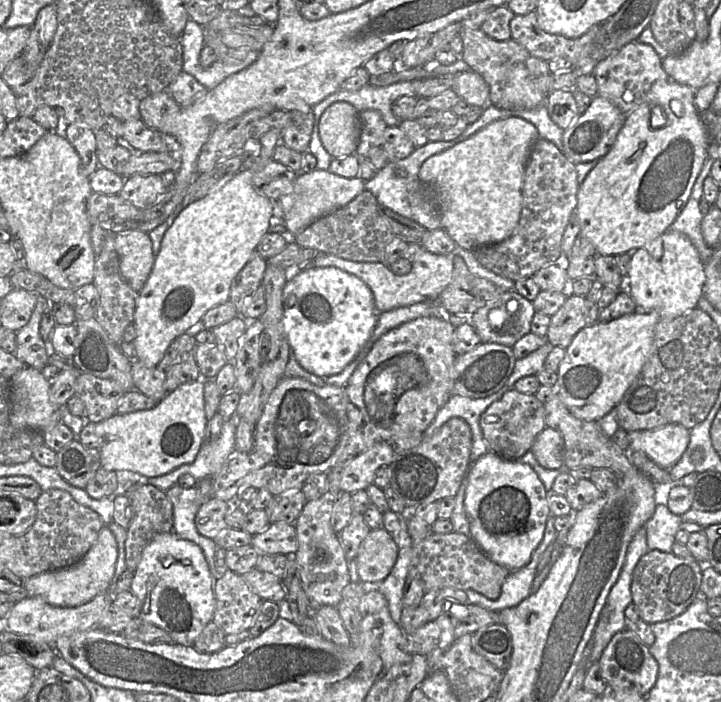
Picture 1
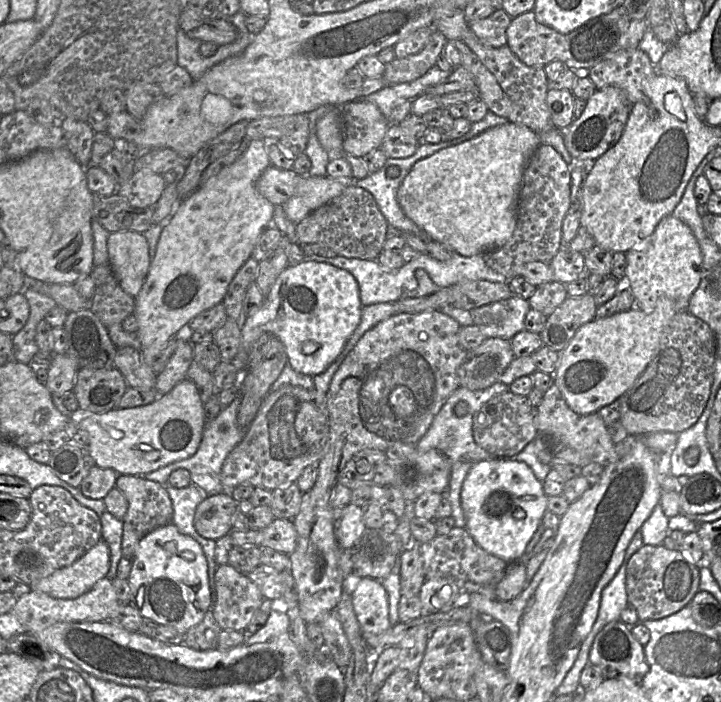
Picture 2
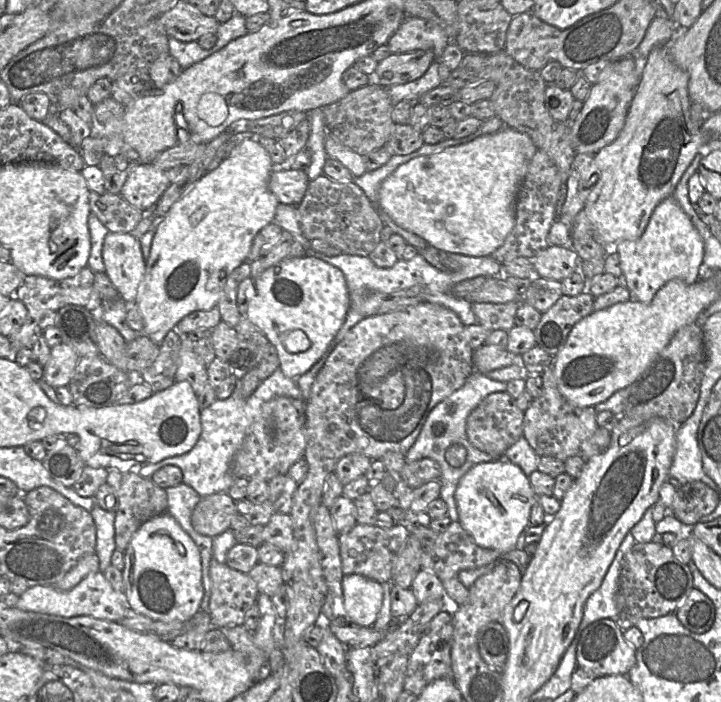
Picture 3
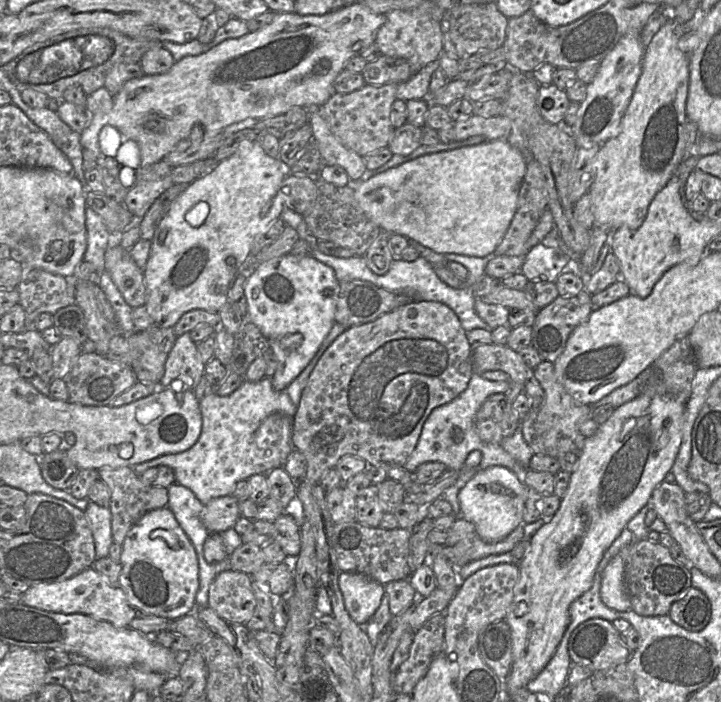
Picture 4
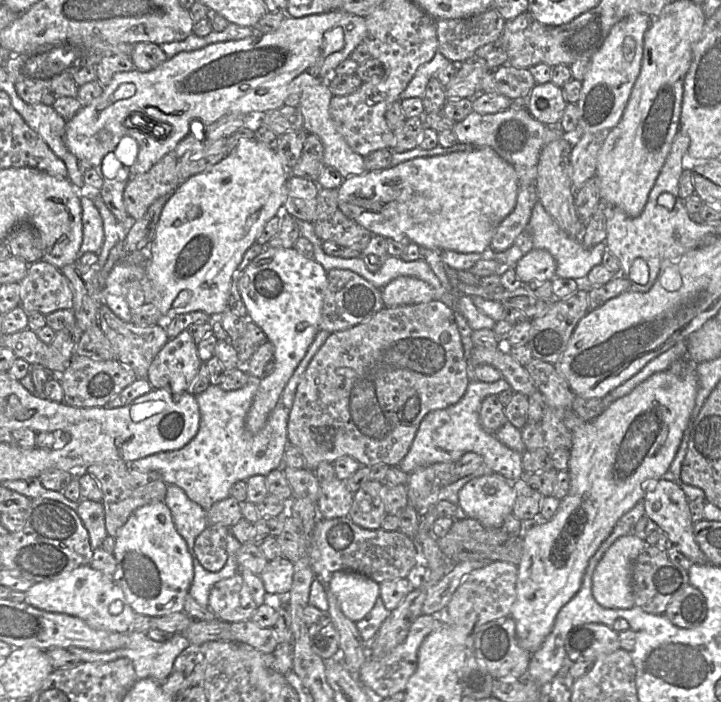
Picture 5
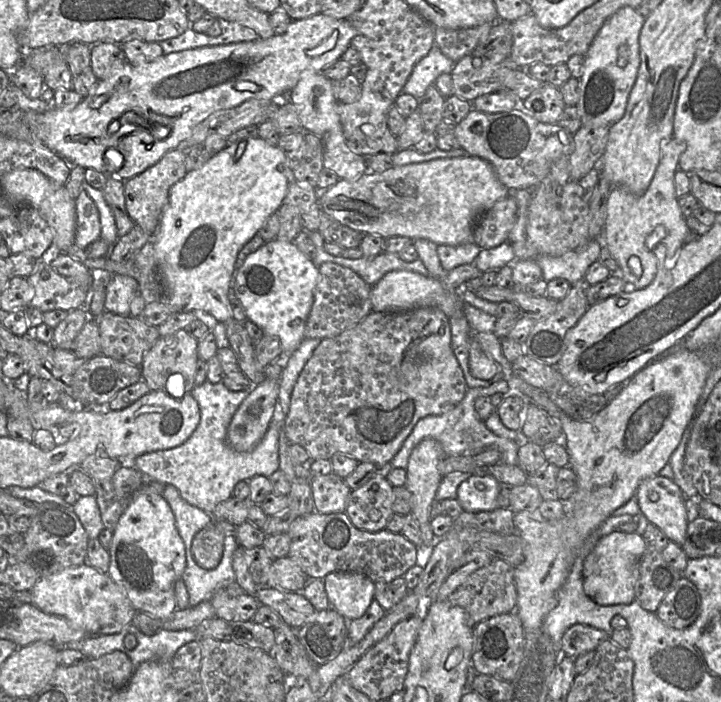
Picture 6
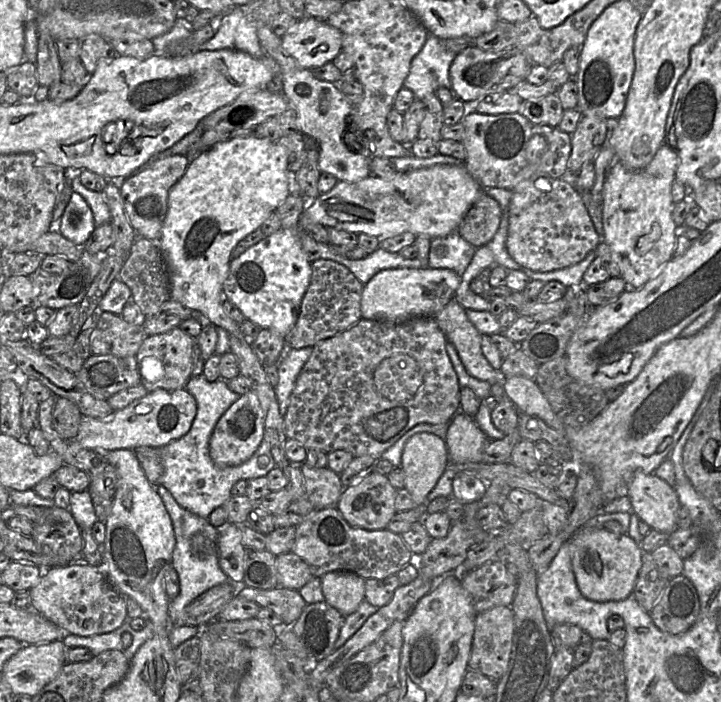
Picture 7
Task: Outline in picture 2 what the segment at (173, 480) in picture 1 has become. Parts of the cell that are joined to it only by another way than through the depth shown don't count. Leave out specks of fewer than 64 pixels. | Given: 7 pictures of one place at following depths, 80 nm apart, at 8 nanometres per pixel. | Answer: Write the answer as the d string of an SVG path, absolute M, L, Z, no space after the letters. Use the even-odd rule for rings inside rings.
M241 388L231 404L224 407L215 419L206 423L203 437L197 452L190 458L171 463L153 472L142 476L145 479L166 485L170 474L176 469L186 469L191 476L191 484L196 485L204 494L213 494L223 491L220 474L225 459L229 453L243 440L245 432L240 429L237 421L238 410L241 405Z

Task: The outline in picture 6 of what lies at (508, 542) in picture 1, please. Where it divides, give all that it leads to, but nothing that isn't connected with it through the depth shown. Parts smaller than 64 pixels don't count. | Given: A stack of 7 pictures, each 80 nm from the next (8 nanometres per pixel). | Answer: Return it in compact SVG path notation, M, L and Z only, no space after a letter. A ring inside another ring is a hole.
M471 475L457 488L456 499L463 511L492 511L499 507L502 484L490 475Z

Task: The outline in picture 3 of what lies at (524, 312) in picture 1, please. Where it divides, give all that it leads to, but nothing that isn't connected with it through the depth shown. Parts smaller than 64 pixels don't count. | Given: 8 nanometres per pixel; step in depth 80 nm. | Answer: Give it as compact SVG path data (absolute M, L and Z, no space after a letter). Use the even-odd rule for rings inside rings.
M522 301L507 303L474 303L473 312L478 324L487 330L505 330L509 332L515 326L515 314Z

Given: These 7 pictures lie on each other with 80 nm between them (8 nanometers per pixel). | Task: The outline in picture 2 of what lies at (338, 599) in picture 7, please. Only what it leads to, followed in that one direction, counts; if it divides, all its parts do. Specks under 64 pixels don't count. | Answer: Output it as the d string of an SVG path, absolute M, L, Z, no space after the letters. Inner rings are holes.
M348 575L343 582L344 588L351 594L353 609L363 632L381 634L392 626L387 592L379 580Z

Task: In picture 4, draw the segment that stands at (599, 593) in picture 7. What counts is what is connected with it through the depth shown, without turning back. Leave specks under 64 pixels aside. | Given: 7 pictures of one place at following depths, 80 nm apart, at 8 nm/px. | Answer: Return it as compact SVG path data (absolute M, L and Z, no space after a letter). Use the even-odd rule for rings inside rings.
M629 546L614 556L603 571L600 597L602 602L612 610L630 611L631 602L624 583L625 560Z

